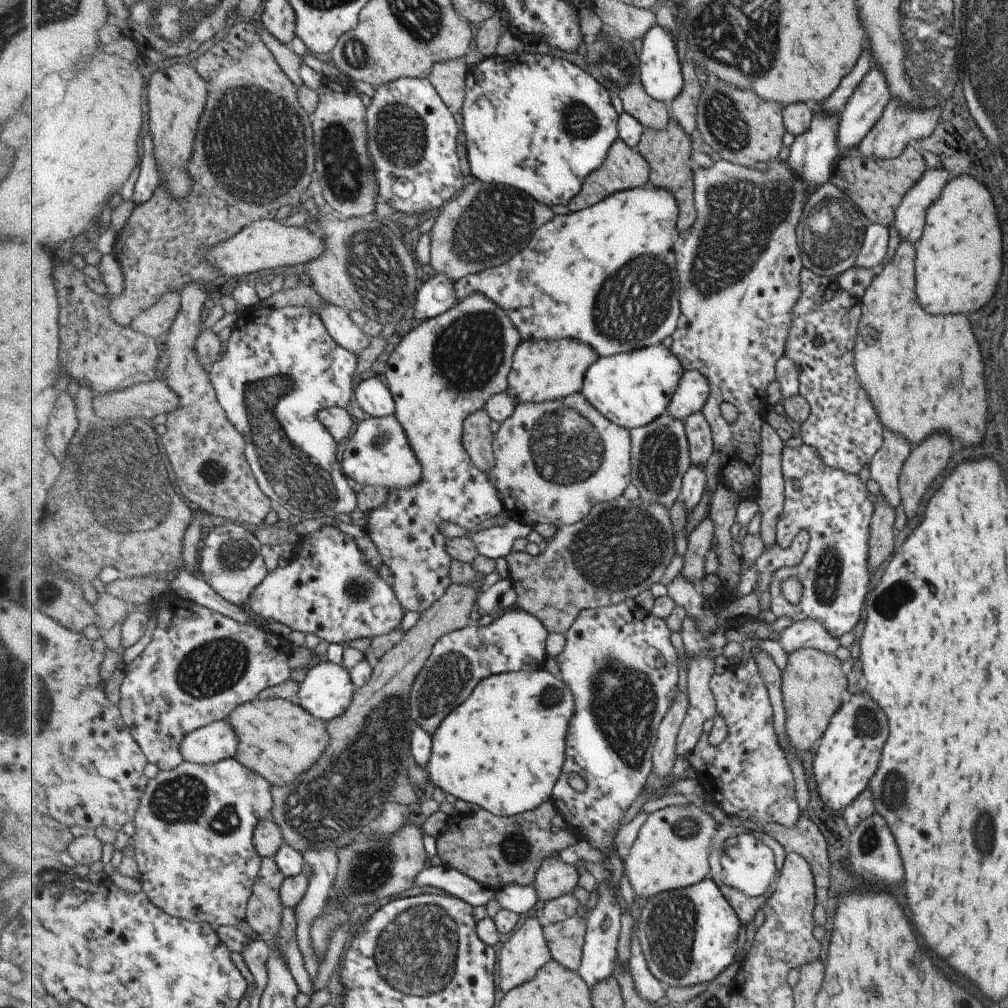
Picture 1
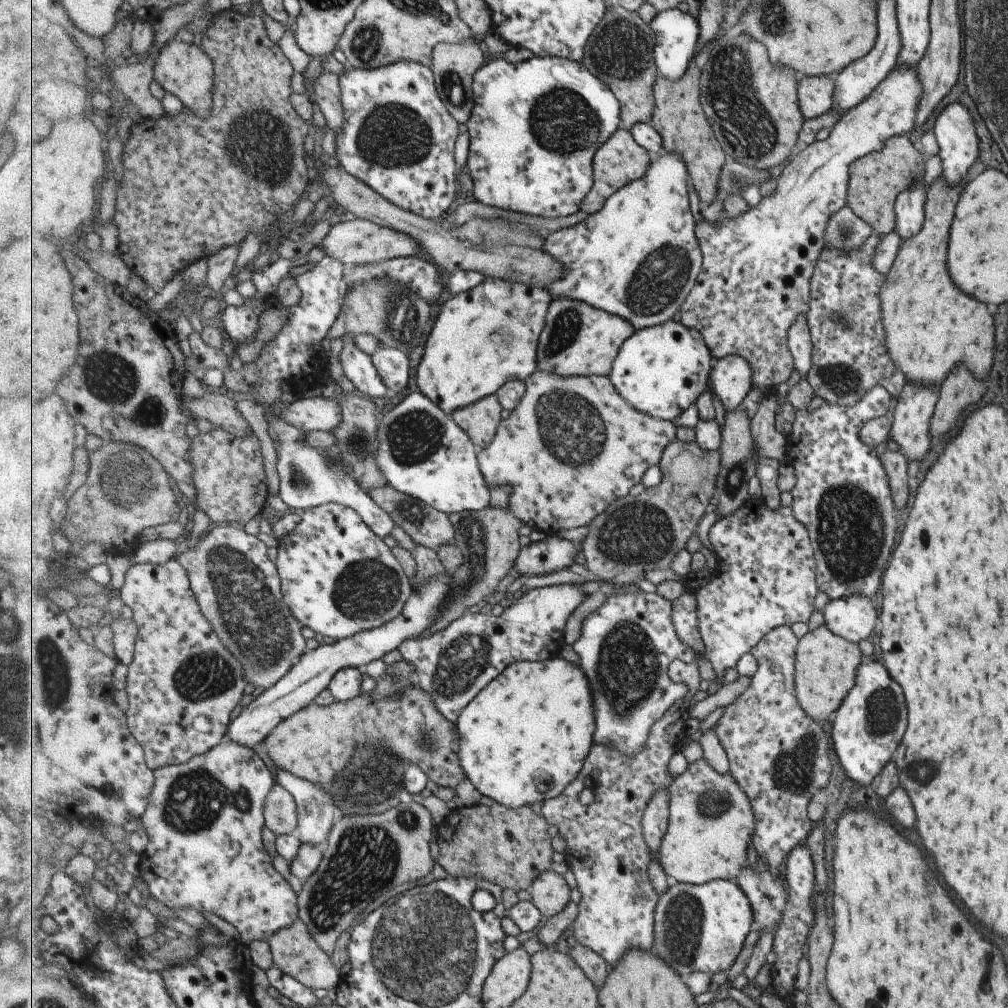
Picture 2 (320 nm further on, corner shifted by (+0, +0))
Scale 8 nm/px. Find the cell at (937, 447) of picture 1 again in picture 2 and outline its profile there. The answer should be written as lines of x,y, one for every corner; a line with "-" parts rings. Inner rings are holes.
957,364
957,368
952,368
949,376
945,376
939,384
938,399
929,421
932,443
936,442
941,434
952,429
953,424
957,422
957,416
967,406
975,404
983,392
983,382
975,380
963,364

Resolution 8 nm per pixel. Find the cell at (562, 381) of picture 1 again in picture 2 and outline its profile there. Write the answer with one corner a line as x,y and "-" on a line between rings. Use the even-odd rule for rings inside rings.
557,297
541,332
538,370
564,377
610,375
621,347
635,331
634,324
622,316
569,297

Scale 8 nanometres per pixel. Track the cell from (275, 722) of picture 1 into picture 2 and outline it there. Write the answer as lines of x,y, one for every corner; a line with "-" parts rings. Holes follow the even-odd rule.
419,684
409,687
406,691
386,696
384,699
378,699
371,693
362,693
357,698
345,702
335,700
326,706
311,703
281,722
264,743
268,756
277,769
284,768
298,777
306,778
321,786
330,786
353,760
357,749
364,745
376,745
388,749
405,763
405,766
419,765
428,778
438,786
457,788
467,776
460,761
461,735
458,724
445,718
437,708
433,696
428,695

